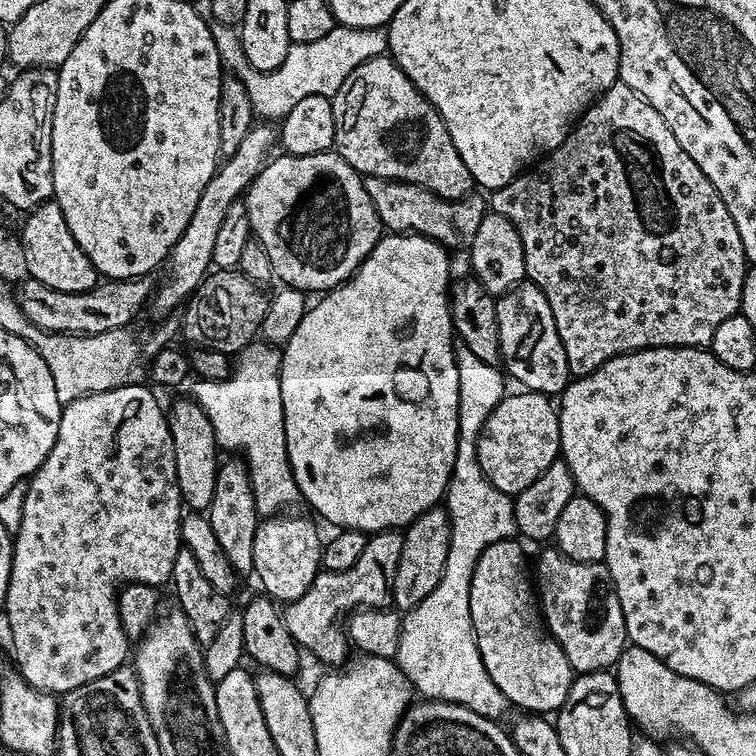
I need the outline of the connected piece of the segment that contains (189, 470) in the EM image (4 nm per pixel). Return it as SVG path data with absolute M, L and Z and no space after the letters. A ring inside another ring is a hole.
M195 399L176 400L167 409L168 425L174 446L174 462L176 463L176 477L178 490L184 499L185 505L192 510L206 510L210 502L214 502L214 486L216 475L221 466L221 461L216 460L218 445L214 426L210 426L210 418L206 410Z

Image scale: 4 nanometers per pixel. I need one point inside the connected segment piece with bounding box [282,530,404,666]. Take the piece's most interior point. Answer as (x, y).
(317, 621)

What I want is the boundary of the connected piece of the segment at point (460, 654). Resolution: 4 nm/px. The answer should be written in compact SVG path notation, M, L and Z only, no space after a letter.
M457 343L454 351L456 354L456 365L458 366L458 450L456 451L456 457L454 458L454 470L452 471L452 477L448 483L448 490L446 493L446 507L448 509L448 517L452 523L452 529L450 530L450 550L448 551L448 557L446 558L446 570L442 574L442 582L438 582L438 586L431 591L431 594L429 594L418 607L409 609L407 614L403 617L399 638L399 648L396 651L394 660L402 672L406 674L408 680L413 686L413 689L423 699L440 700L456 705L466 706L467 709L473 710L474 713L480 714L488 720L497 721L498 719L501 719L500 716L505 712L505 710L508 710L508 703L502 692L498 690L498 686L495 686L493 680L489 676L489 672L486 670L485 664L481 660L481 654L477 648L476 636L473 634L473 622L470 618L469 600L470 582L474 578L474 566L478 566L478 558L482 558L482 550L486 550L486 546L494 546L494 542L510 540L517 535L513 497L507 496L505 492L495 488L495 486L493 486L486 478L486 474L482 474L482 466L478 466L478 450L476 449L476 443L480 437L482 426L486 426L486 418L490 418L490 414L494 410L494 406L498 406L498 402L504 399L506 395L506 389L504 389L504 380L506 381L506 376L505 373L497 367L497 365L487 364L486 362L480 361L472 351L466 350L466 346L462 343Z

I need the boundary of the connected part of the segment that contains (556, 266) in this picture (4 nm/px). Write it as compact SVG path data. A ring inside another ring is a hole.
M619 82L611 84L599 100L573 123L562 146L548 153L531 170L525 170L506 182L506 186L491 189L486 204L491 211L502 214L502 218L510 218L510 222L514 222L520 231L525 277L537 284L546 294L546 302L550 302L550 314L554 314L556 333L558 338L562 338L566 366L573 377L590 374L610 358L643 348L708 348L714 338L714 330L718 330L726 318L739 313L746 257L742 238L738 238L738 226L734 226L734 218L730 218L730 210L726 210L726 202L722 202L710 178L702 174L698 162L694 162L694 158L682 150L682 142L674 138L674 130L666 126L666 118L662 118L662 114L658 114L658 110L654 110L646 98L630 90L630 86Z

